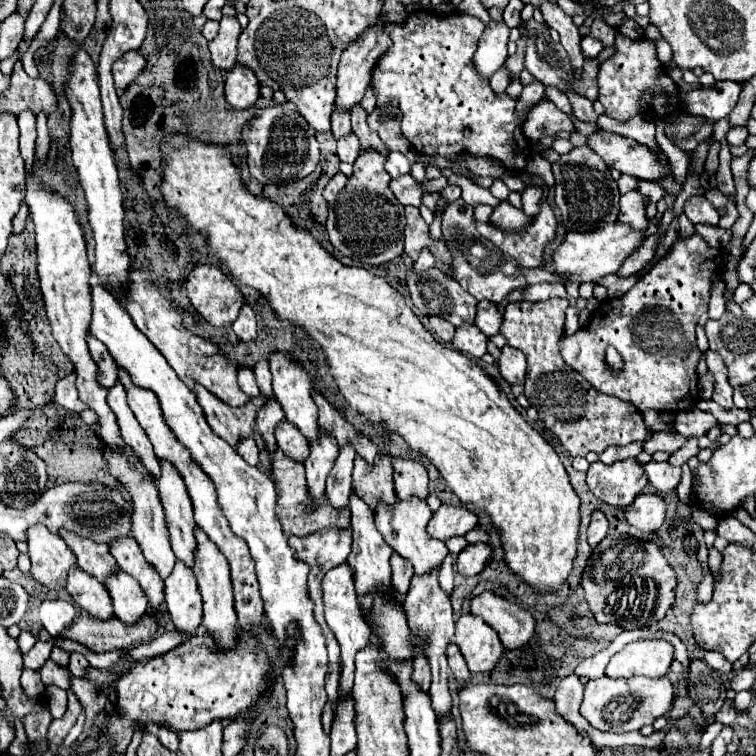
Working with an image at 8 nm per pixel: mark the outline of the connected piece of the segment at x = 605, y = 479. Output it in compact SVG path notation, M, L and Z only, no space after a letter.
M628 458L612 466L594 462L588 468L586 482L596 498L616 508L632 504L648 484L646 472L642 472L642 464L636 458Z

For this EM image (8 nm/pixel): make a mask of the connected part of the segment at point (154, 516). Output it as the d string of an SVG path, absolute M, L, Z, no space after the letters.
M102 444L102 456L104 456L104 462L108 466L108 472L128 490L128 494L132 498L130 500L132 502L132 536L140 544L144 558L150 560L150 564L158 570L160 578L170 576L174 562L176 562L176 556L170 548L168 528L164 522L164 512L162 512L156 484L152 480L146 480L146 476L142 476L142 472L138 468L134 468L134 464L130 464L130 460L126 460L126 452L118 452L118 450L110 448L108 444Z

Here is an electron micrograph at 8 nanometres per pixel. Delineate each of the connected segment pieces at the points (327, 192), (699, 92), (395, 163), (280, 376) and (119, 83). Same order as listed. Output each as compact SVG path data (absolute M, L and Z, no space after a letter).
M338 172L338 174L326 184L326 188L324 188L324 198L326 198L328 204L332 204L332 202L336 200L336 194L346 186L346 182L348 182L348 178L346 178L342 172Z
M716 82L710 88L700 86L696 90L682 94L680 104L686 106L684 108L686 112L716 122L716 120L726 118L730 114L730 110L738 102L740 88L742 86L736 84L736 82Z
M390 152L388 154L388 160L386 160L386 172L396 178L396 176L402 176L402 174L408 174L410 172L410 162L406 160L406 156L402 156L400 152Z
M278 352L270 356L270 370L274 376L274 398L280 402L286 420L298 426L306 438L314 440L318 436L318 408L310 396L310 376L306 376L302 364L294 364L294 360L286 360Z
M138 50L126 52L112 66L116 88L126 88L130 82L134 82L138 78L138 74L142 74L144 66L146 66L146 60L144 60L144 56Z

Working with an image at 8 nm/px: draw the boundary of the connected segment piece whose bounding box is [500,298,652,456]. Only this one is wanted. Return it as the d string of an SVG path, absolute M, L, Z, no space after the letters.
M550 298L544 302L508 302L504 308L504 324L500 334L508 346L524 352L528 360L528 374L524 394L538 410L544 426L552 430L570 456L586 456L588 452L604 452L608 446L628 446L632 442L644 442L652 436L646 428L642 414L634 404L618 400L614 396L598 392L590 382L582 380L560 356L558 340L564 336L564 322L568 300Z

